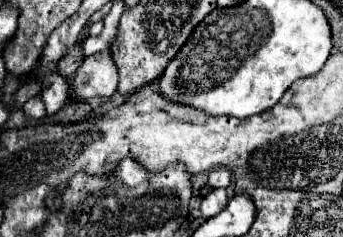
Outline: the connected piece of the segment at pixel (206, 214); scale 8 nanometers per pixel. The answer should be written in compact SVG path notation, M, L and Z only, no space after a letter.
M218 188L218 190L212 190L212 192L224 192L224 204L222 204L222 200L220 200L216 194L204 196L204 198L202 198L202 204L200 204L202 218L212 218L212 216L220 214L220 212L226 208L226 204L228 204L228 192L226 192L226 190Z

